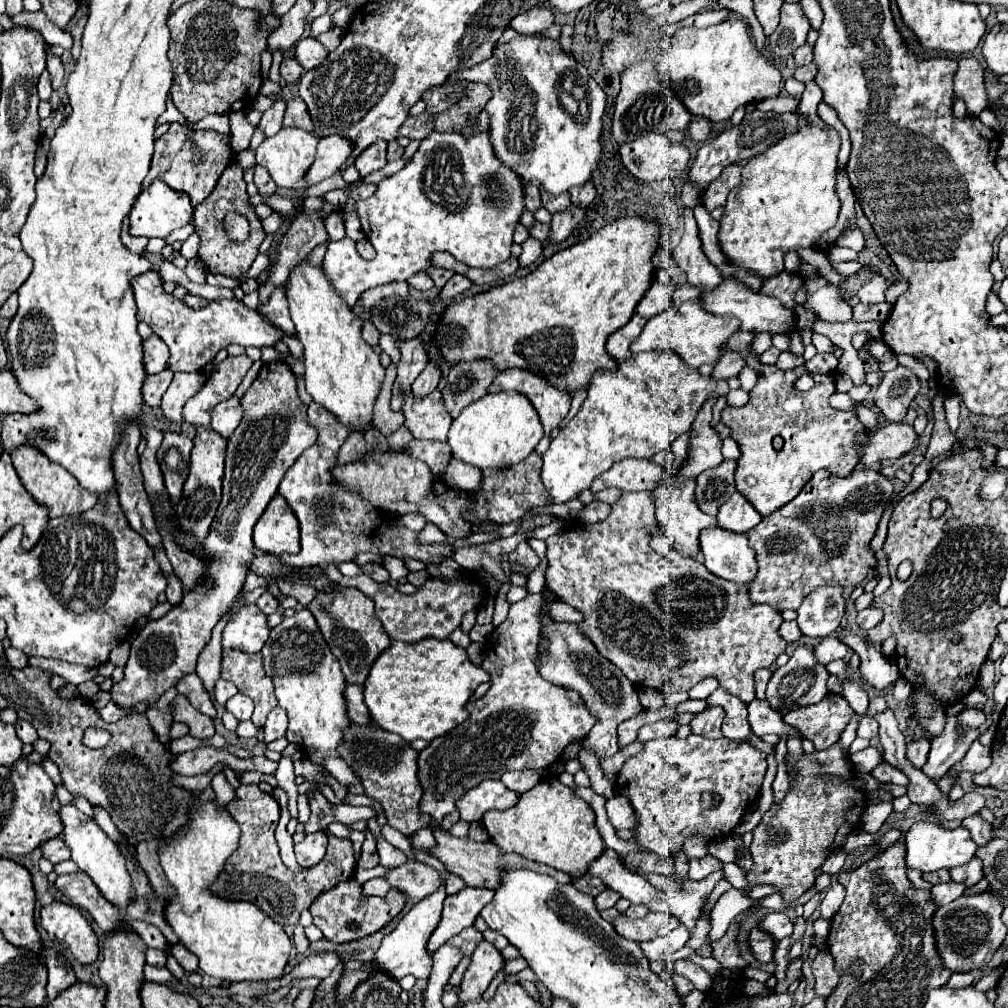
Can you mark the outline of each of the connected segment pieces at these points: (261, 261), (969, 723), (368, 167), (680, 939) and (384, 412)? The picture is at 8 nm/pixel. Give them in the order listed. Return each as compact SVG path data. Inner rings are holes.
M262 252L262 254L258 254L258 256L256 256L256 260L254 260L254 264L250 266L248 274L246 274L246 276L242 276L240 280L244 282L246 278L258 278L258 276L266 270L266 266L268 266L268 262L270 262L268 258L270 258L270 252Z
M966 706L966 710L958 716L958 726L962 728L980 728L986 722L986 714L980 708L970 708Z
M376 140L374 144L370 144L354 162L360 176L370 174L372 170L382 168L384 164L386 164L386 142L384 140Z
M680 926L678 930L670 932L670 934L664 936L664 938L654 938L654 940L650 940L650 942L642 942L640 948L646 952L646 956L648 956L650 960L664 960L664 958L668 958L670 954L674 954L676 950L680 950L680 948L688 942L688 938L690 938L688 930L686 930L684 926Z
M390 362L390 366L386 368L386 378L384 378L384 384L382 384L382 392L378 396L378 404L374 408L374 424L386 436L396 432L398 426L404 422L404 416L400 412L390 410L390 390L392 390L394 376L396 376L396 366Z

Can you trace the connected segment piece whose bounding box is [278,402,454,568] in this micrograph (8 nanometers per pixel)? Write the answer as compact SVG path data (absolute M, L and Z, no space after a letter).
M314 402L308 406L308 422L314 424L318 430L318 442L314 442L306 452L302 454L296 464L286 472L286 476L280 482L278 493L286 498L290 508L294 510L296 518L300 520L300 534L302 534L302 550L296 556L282 554L278 560L286 566L324 566L330 562L346 562L354 560L358 552L374 552L374 554L392 554L396 558L418 558L426 564L440 562L446 556L452 556L452 546L422 546L418 544L416 534L406 534L404 528L396 528L394 520L384 520L386 516L374 506L358 502L352 494L348 494L340 484L334 486L334 480L330 480L328 470L336 464L336 454L340 446L344 444L348 432L326 412L324 408L318 408Z

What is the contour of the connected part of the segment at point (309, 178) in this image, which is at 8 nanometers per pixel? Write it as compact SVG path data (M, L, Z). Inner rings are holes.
M328 136L318 142L318 154L314 164L304 174L306 184L318 184L324 178L330 178L338 172L338 168L350 156L350 142L342 140L342 136Z

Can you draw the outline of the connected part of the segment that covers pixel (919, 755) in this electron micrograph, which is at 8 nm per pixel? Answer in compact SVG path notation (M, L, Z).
M918 738L918 740L912 740L912 742L908 744L906 758L908 758L914 766L922 768L922 766L926 764L928 750L930 750L930 740L928 740L928 738Z

